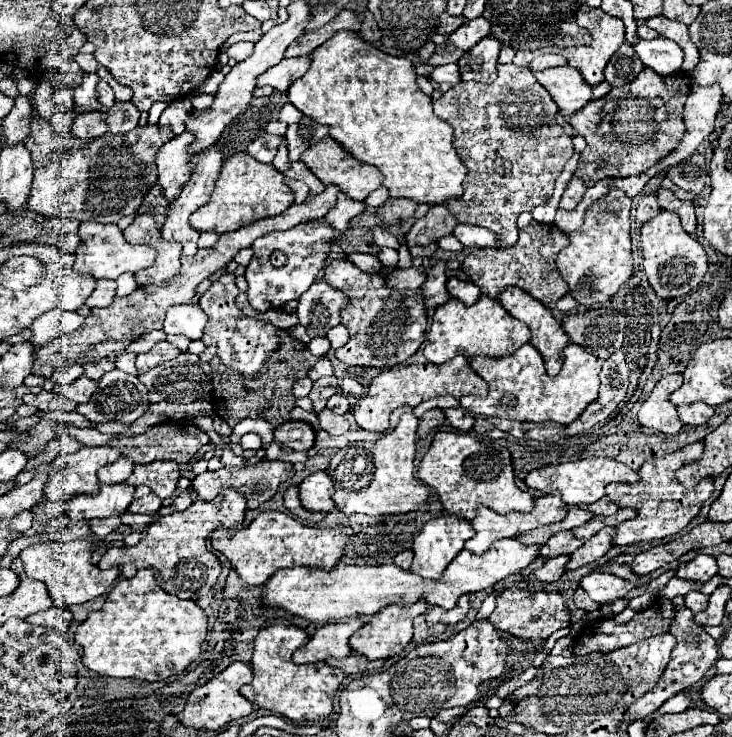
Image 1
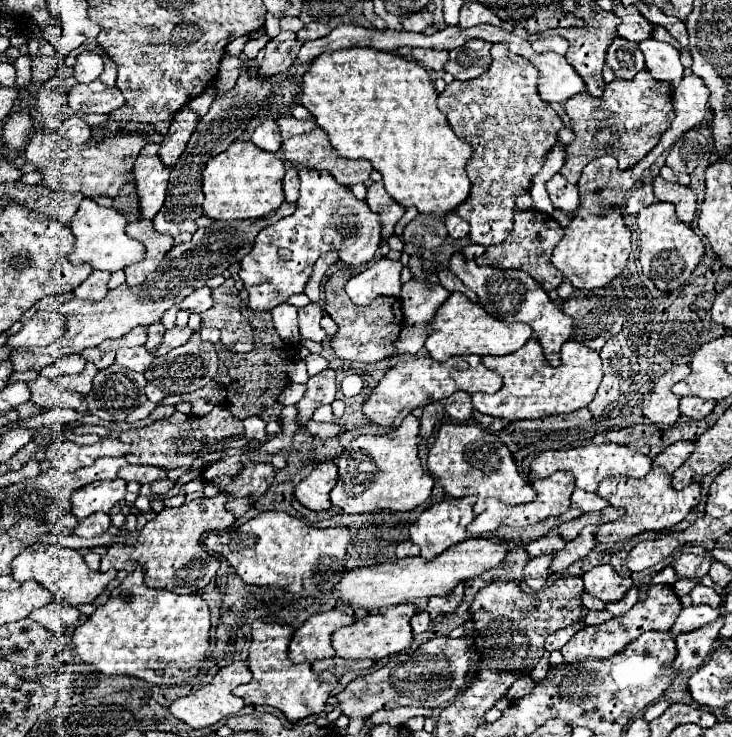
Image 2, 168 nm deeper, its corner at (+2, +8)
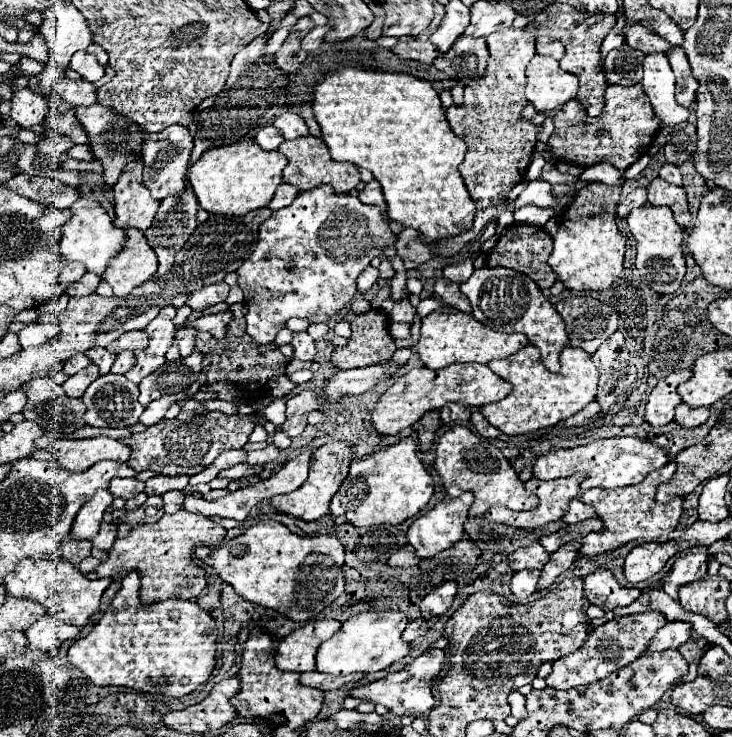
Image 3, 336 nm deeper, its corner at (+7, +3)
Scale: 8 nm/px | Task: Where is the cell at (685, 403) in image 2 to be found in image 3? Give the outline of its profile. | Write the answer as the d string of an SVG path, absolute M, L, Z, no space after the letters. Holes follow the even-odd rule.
M679 403L679 405L677 405L675 421L677 421L679 425L683 425L683 427L693 429L693 427L703 425L707 419L709 419L709 409L705 409L705 407L691 409L691 407L687 407L685 403Z

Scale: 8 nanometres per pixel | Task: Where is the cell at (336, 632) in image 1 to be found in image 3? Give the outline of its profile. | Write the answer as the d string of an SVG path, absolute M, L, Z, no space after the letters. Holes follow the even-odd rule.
M335 619L311 621L295 629L285 639L281 639L275 653L275 665L283 671L297 671L297 673L313 671L319 645L331 639L339 629L341 623Z

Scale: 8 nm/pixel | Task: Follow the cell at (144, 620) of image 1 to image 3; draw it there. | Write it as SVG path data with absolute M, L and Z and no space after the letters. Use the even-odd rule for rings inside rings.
M131 571L123 577L123 587L115 593L105 615L93 625L91 633L77 639L69 647L69 661L83 671L95 685L125 685L143 693L163 693L167 697L183 697L197 685L205 683L215 667L215 633L211 631L213 619L197 603L181 599L165 599L145 605L139 599L139 579Z

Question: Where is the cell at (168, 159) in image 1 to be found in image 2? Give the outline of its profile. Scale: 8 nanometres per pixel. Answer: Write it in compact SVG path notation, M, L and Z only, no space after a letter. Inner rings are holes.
M146 144L132 166L140 218L152 220L164 204L170 170L158 158L158 144Z

